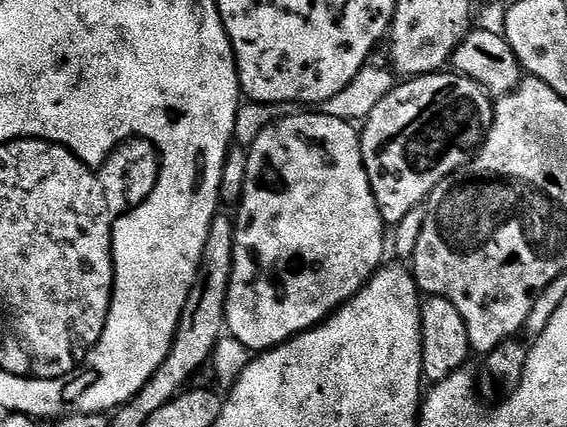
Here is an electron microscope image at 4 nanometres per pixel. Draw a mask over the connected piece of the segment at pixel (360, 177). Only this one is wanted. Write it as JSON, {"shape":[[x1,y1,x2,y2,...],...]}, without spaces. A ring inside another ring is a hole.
{"shape":[[301,111,294,117,284,118,261,128,259,135,248,148,248,171,242,199,236,206,238,219,234,224,234,258,230,286,227,291,225,328,229,336,240,339,244,347,252,351,265,351,283,345,302,333,322,324,335,309,351,301,362,286,378,272,383,264,382,256,388,253,388,226,380,215,380,207,372,195,372,187,368,183,368,171,362,158,362,138,359,130,344,119,336,119,319,111]]}

